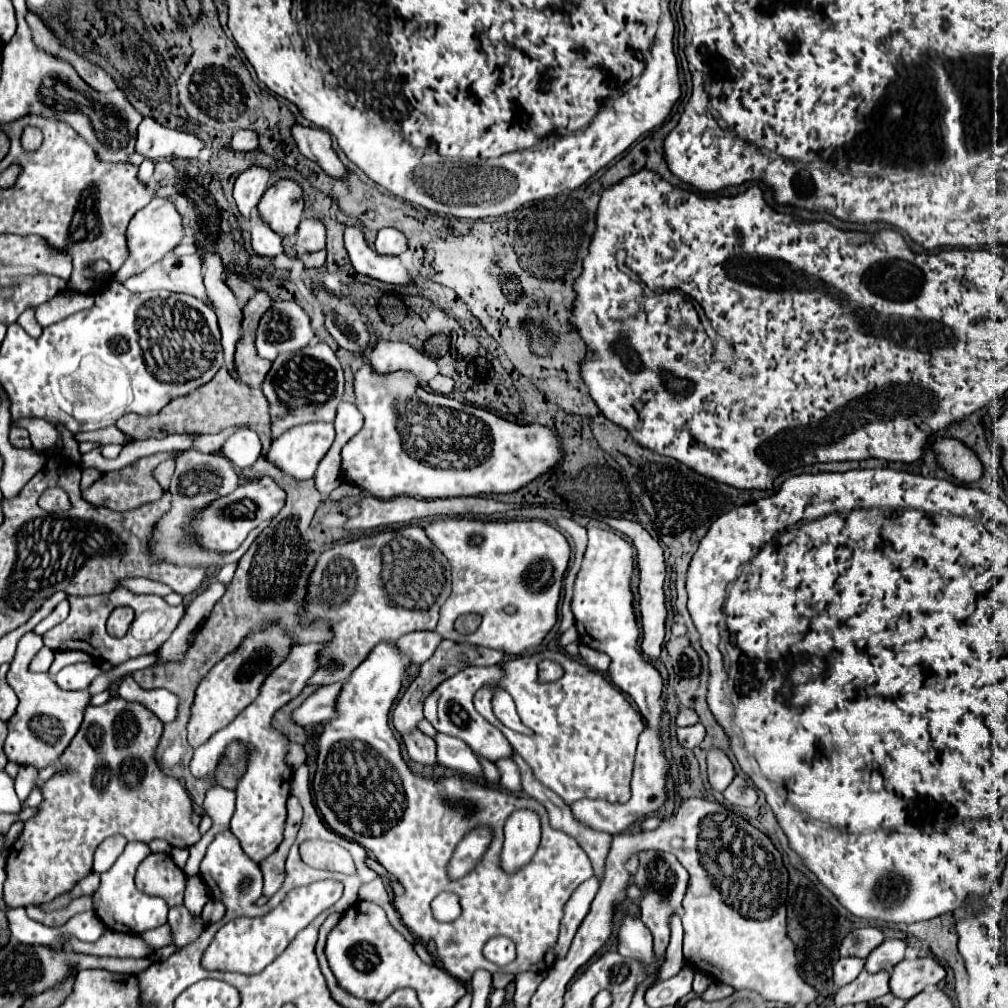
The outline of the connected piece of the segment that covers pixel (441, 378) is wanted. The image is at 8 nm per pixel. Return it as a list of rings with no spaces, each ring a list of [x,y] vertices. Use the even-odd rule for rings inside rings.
[[[437,375],[433,381],[429,381],[429,387],[441,395],[449,395],[453,393],[455,389],[455,381],[451,377],[445,377],[445,375]]]

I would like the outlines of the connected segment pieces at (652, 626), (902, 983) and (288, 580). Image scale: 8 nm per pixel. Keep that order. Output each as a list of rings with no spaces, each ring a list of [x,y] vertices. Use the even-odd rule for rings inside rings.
[[[595,515],[595,518],[605,522],[611,529],[620,531],[623,535],[627,535],[635,549],[637,549],[637,563],[639,563],[639,609],[641,609],[641,619],[643,619],[643,643],[641,649],[645,655],[657,659],[663,647],[663,639],[665,639],[665,621],[667,621],[667,607],[665,607],[665,575],[667,575],[667,565],[665,565],[665,557],[663,557],[663,549],[661,545],[635,521],[627,521],[624,518],[601,517]]]
[[[925,957],[925,959],[903,959],[899,965],[895,965],[893,973],[891,973],[891,993],[895,997],[903,997],[903,999],[911,999],[915,995],[919,995],[925,987],[929,985],[937,985],[941,979],[945,979],[945,969],[943,965],[933,959],[933,957]]]
[[[287,475],[287,505],[275,517],[269,527],[253,541],[249,551],[241,557],[233,581],[227,585],[227,593],[215,603],[209,619],[197,633],[193,645],[187,651],[187,657],[183,663],[171,663],[165,667],[153,667],[159,669],[159,679],[173,679],[173,691],[179,695],[179,717],[173,723],[165,725],[161,745],[157,749],[157,761],[165,775],[175,777],[189,777],[189,761],[193,757],[193,747],[187,743],[187,723],[191,715],[191,705],[195,699],[195,689],[201,683],[201,679],[209,673],[209,669],[221,661],[225,655],[229,655],[251,629],[261,625],[265,619],[279,619],[287,625],[287,629],[295,635],[299,643],[327,643],[331,641],[331,625],[327,619],[313,619],[305,621],[301,615],[301,607],[305,607],[307,599],[307,585],[311,579],[311,573],[315,569],[317,557],[321,553],[315,553],[309,547],[309,523],[321,505],[323,495],[315,489],[315,481],[299,481],[291,475]],[[171,737],[177,737],[177,745],[169,741]]]

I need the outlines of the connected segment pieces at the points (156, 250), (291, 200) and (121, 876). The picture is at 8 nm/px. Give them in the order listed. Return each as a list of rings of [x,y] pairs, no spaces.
[[[155,197],[147,207],[143,207],[141,211],[135,213],[135,217],[131,219],[131,223],[127,227],[129,259],[119,269],[119,273],[115,273],[115,281],[117,283],[125,283],[127,277],[131,277],[133,273],[141,273],[143,269],[155,265],[167,253],[171,253],[183,241],[183,237],[185,237],[185,227],[183,227],[181,213],[175,209],[175,205],[171,201]]]
[[[277,179],[257,205],[261,217],[281,235],[297,231],[303,213],[303,191],[293,179]]]
[[[127,843],[125,851],[121,853],[121,857],[115,861],[115,865],[101,873],[101,885],[99,889],[93,893],[95,897],[95,913],[97,917],[111,929],[111,931],[119,931],[119,933],[129,933],[129,935],[141,935],[149,929],[161,927],[167,923],[167,901],[163,897],[151,897],[145,895],[141,891],[135,889],[135,871],[139,867],[139,863],[151,853],[149,845],[145,843]]]

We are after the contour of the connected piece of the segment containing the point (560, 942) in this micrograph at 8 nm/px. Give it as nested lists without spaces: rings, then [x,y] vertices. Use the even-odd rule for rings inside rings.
[[[591,877],[587,879],[571,895],[571,899],[565,905],[565,917],[561,921],[561,933],[555,945],[555,957],[563,959],[571,947],[571,941],[579,929],[579,925],[583,923],[583,919],[587,917],[589,909],[591,909],[591,901],[599,891],[600,882]]]

